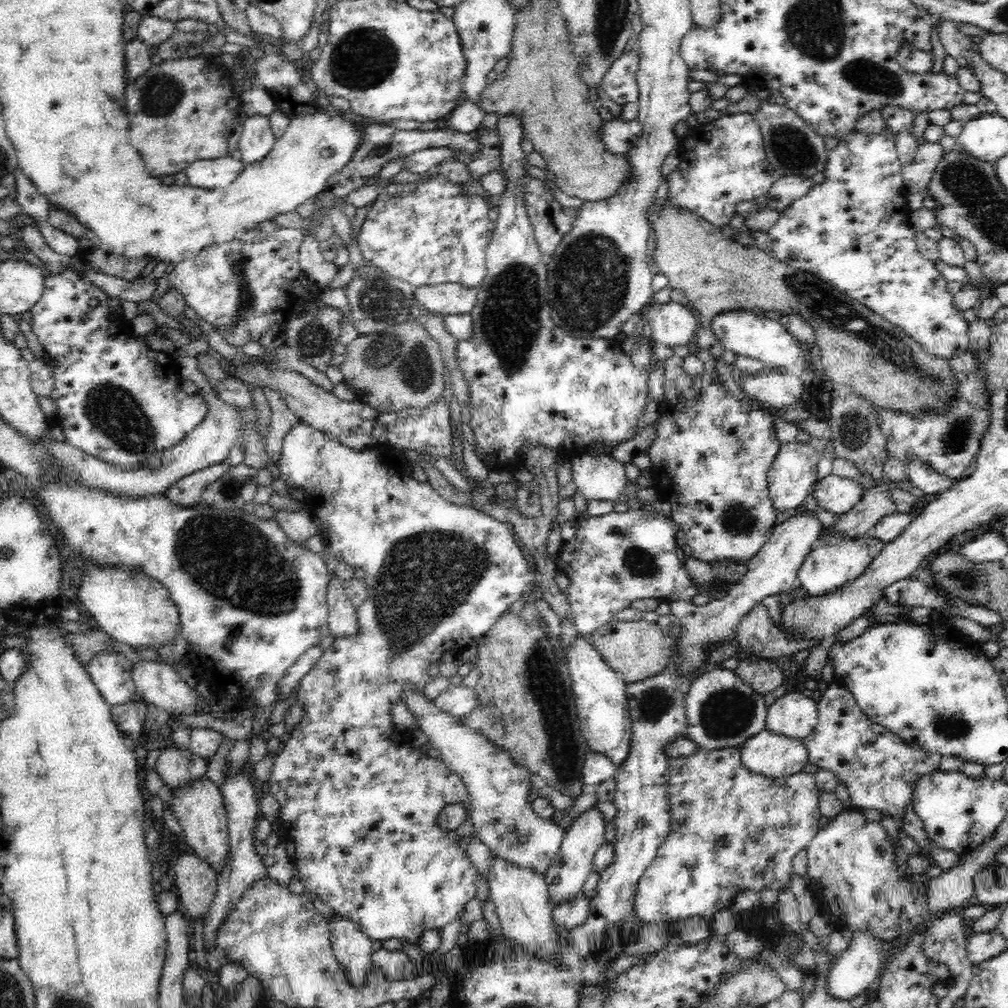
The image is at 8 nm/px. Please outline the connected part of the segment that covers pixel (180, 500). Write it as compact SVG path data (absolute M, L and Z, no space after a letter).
M226 459L214 466L208 466L194 474L190 474L184 478L180 478L176 484L172 484L166 493L163 493L165 498L172 504L178 506L194 506L201 502L201 496L204 488L214 481L224 478L225 472L228 472L230 466Z

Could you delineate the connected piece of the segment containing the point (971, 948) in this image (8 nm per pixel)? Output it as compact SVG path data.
M996 928L990 932L970 932L967 940L967 959L974 965L994 958L1006 950L1002 933Z

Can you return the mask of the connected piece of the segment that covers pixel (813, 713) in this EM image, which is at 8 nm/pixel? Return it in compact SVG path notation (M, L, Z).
M800 689L781 691L769 699L766 728L774 734L804 740L817 725L818 703L804 696Z

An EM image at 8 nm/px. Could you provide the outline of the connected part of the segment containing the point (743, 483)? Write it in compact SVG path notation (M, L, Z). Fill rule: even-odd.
M673 355L670 359L664 362L664 397L662 401L670 404L672 408L676 408L674 413L664 413L660 416L660 420L656 420L657 434L656 439L645 451L652 459L652 468L650 470L650 477L652 481L657 484L657 491L661 495L662 500L666 500L671 504L671 518L679 525L679 528L684 532L685 540L692 549L691 556L706 562L712 561L734 561L737 564L747 564L748 560L756 556L762 546L770 541L770 536L774 532L776 526L776 509L772 505L770 494L768 492L767 472L771 467L772 461L779 451L781 443L778 441L775 434L775 427L770 417L770 414L765 409L755 409L750 403L738 400L731 395L728 390L725 390L723 385L714 383L712 379L718 375L710 376L708 372L704 372L701 376L690 376L683 370L684 359L680 356Z

